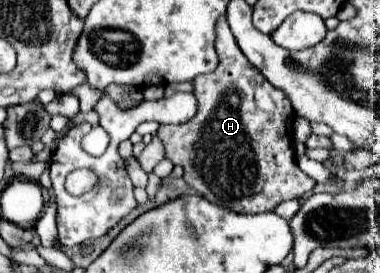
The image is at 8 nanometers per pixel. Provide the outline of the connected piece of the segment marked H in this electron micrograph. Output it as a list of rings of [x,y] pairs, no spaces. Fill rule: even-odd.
[[[225,16],[219,18],[217,22],[215,48],[219,54],[217,70],[193,80],[193,94],[197,94],[199,102],[197,114],[189,122],[179,126],[163,124],[157,134],[165,144],[165,158],[171,160],[173,164],[183,166],[185,170],[183,178],[193,190],[197,190],[197,194],[223,208],[229,206],[235,212],[247,212],[247,214],[269,212],[279,202],[299,198],[315,186],[315,182],[311,182],[311,178],[307,178],[307,174],[303,174],[297,168],[295,152],[291,148],[293,140],[291,122],[295,120],[295,112],[289,98],[281,90],[277,90],[277,96],[273,98],[273,86],[243,56],[227,26]]]

